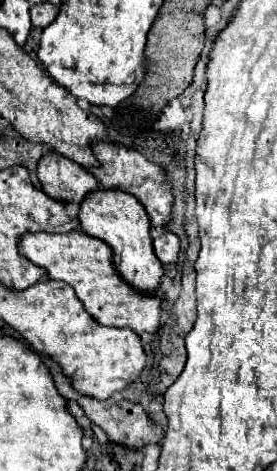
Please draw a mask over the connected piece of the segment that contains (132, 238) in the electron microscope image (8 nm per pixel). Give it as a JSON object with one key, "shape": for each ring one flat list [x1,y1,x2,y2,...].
{"shape":[[93,191,83,199,79,207,81,231,105,241,113,249,113,265,125,281,139,293,153,295,159,291,159,281,163,277,163,265,153,253,151,235,149,235,149,217,143,205,129,193,123,191]]}

